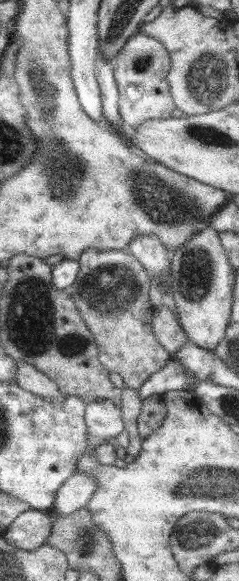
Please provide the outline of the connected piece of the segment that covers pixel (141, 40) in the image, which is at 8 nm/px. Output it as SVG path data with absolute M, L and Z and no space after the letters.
M142 32L133 35L114 60L123 130L131 130L151 118L170 118L172 111L177 108L167 81L171 69L170 55L158 40L146 35Z

